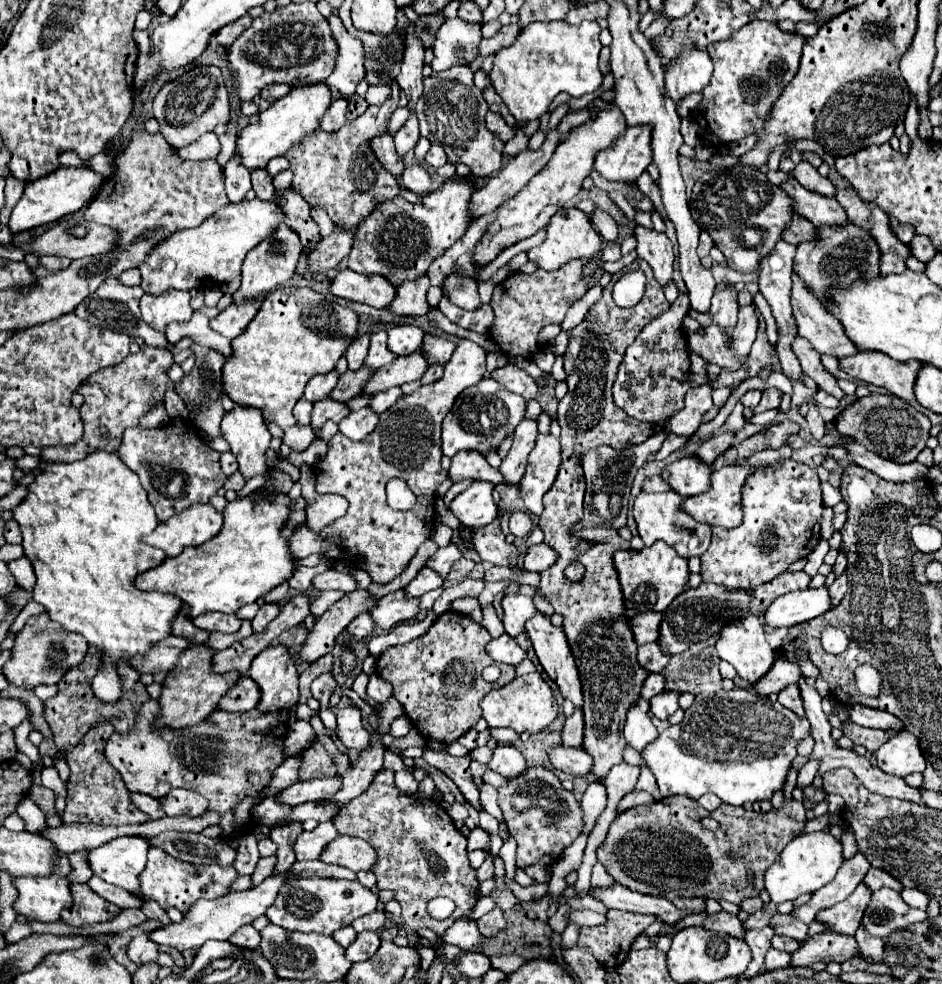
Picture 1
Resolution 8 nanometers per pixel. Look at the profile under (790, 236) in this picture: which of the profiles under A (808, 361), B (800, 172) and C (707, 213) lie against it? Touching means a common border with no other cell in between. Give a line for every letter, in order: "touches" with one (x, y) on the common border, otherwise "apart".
A: apart
B: apart
C: touches (788, 226)

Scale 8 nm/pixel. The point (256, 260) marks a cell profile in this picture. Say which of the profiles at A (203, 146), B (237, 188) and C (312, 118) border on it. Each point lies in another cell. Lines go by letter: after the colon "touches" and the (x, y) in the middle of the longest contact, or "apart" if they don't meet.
A: apart
B: apart
C: apart

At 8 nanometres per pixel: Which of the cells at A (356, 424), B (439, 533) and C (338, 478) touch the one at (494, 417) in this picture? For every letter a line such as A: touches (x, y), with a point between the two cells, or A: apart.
A: apart
B: apart
C: touches (449, 411)

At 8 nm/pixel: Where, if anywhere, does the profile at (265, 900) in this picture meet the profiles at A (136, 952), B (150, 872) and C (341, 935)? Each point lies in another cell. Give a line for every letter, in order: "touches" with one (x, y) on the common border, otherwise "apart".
A: touches (152, 941)
B: touches (206, 898)
C: apart

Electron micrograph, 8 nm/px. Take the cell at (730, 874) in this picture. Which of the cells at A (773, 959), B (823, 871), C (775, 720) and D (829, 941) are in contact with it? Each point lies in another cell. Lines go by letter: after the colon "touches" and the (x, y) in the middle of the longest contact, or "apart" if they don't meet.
A: apart
B: touches (778, 857)
C: touches (681, 795)
D: apart

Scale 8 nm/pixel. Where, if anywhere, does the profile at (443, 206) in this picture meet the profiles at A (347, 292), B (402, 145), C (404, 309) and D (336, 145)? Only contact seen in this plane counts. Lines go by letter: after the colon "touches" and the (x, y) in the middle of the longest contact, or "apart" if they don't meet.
A: touches (373, 274)
B: apart
C: touches (411, 280)
D: touches (375, 207)

